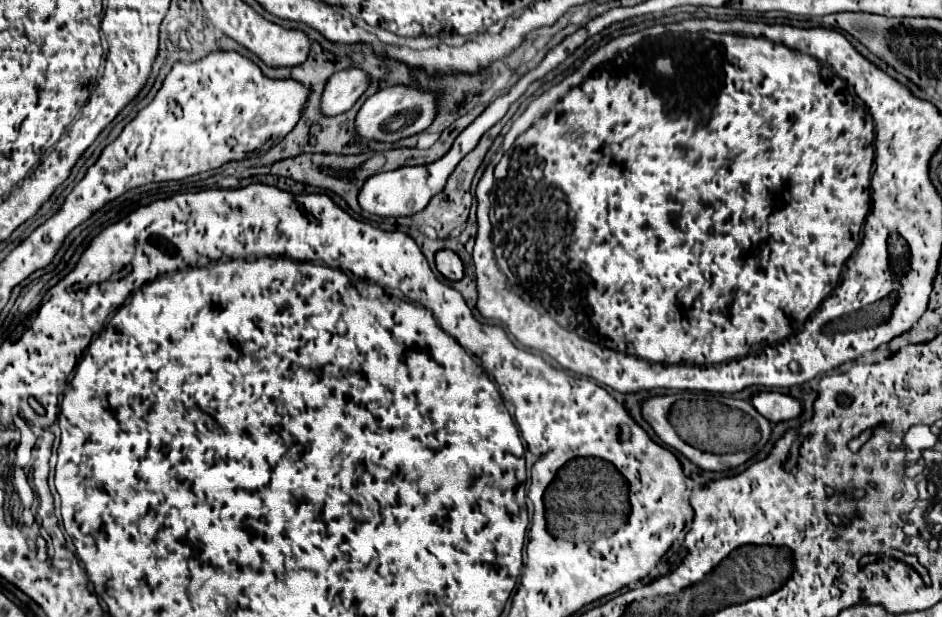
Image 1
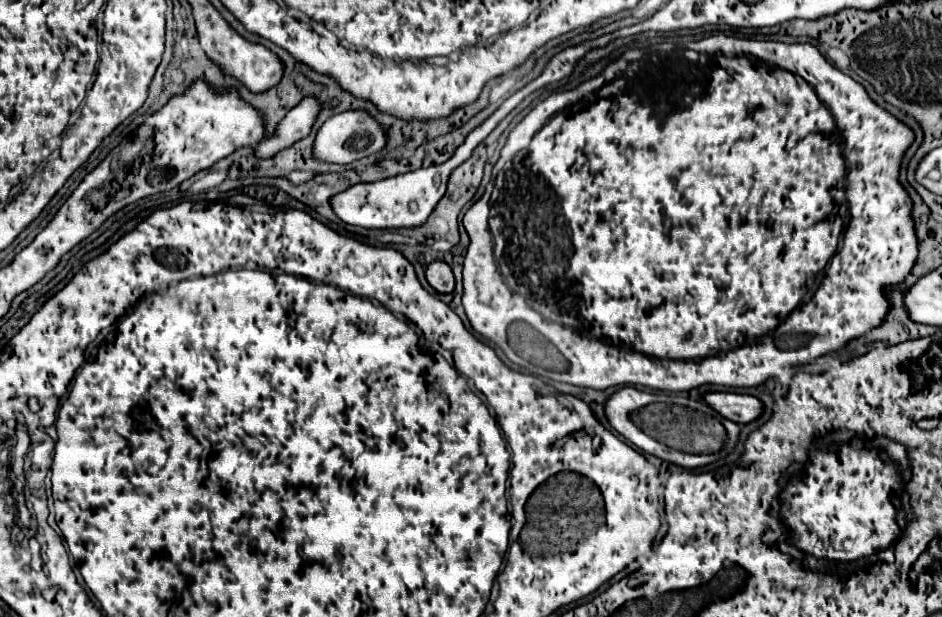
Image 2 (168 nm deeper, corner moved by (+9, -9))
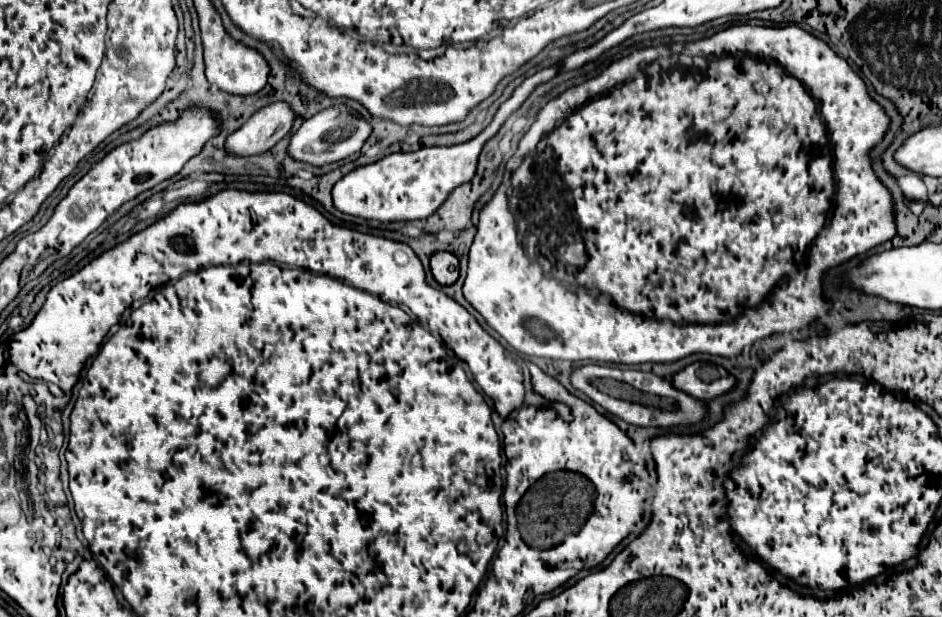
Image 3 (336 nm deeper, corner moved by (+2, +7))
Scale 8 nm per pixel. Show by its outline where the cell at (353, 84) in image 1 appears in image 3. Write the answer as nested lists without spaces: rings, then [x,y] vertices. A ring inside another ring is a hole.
[[[274,102],[258,110],[238,132],[234,132],[226,148],[238,156],[254,156],[274,148],[294,126],[296,112],[288,102]]]

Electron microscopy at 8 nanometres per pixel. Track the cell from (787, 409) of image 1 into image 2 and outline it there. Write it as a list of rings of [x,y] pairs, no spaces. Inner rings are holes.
[[[705,392],[703,400],[707,402],[707,406],[711,406],[723,418],[737,422],[737,424],[747,424],[763,412],[763,404],[757,398],[747,396],[747,394]]]

